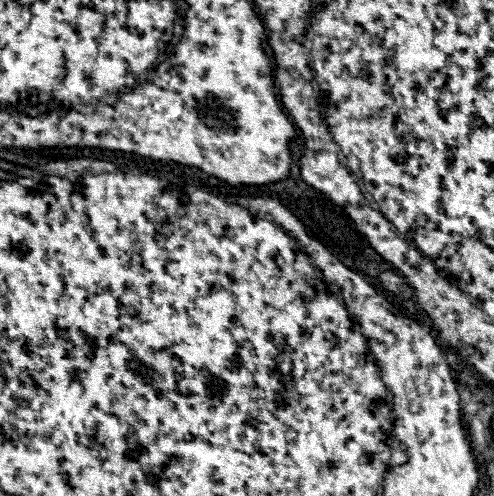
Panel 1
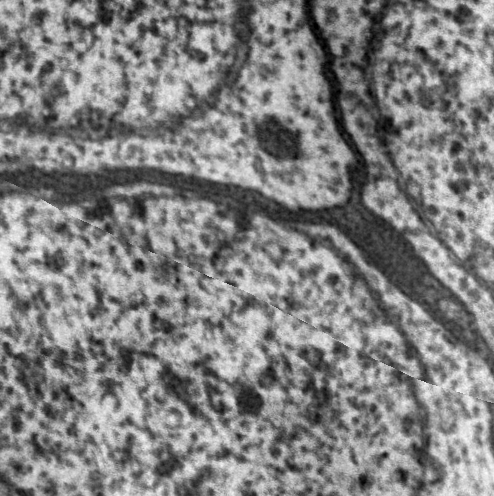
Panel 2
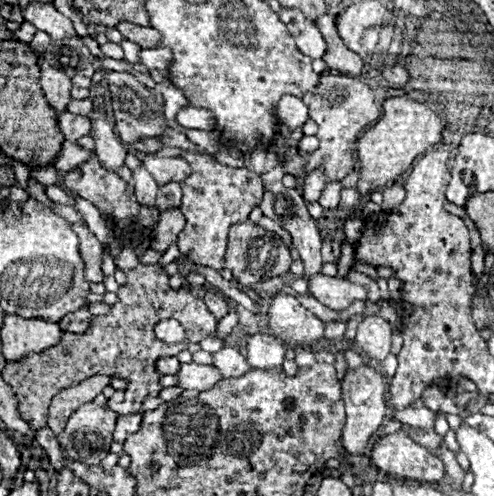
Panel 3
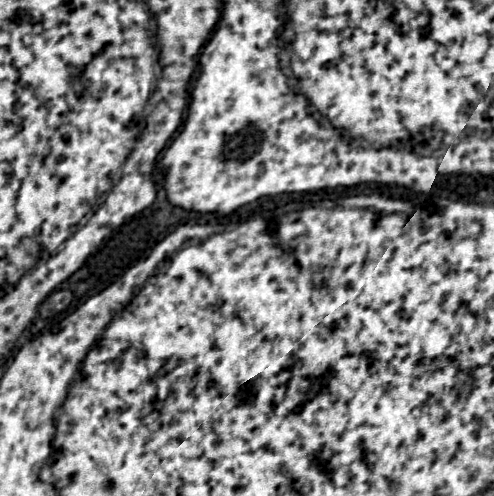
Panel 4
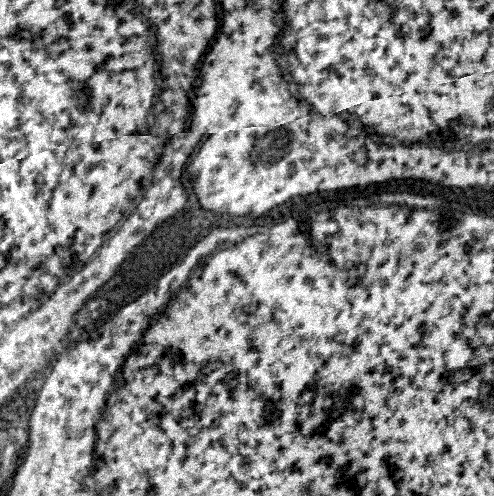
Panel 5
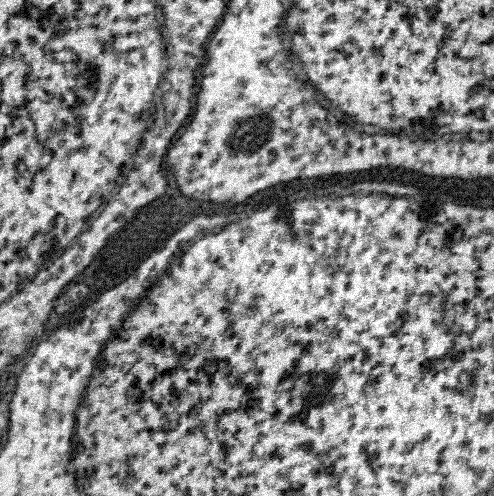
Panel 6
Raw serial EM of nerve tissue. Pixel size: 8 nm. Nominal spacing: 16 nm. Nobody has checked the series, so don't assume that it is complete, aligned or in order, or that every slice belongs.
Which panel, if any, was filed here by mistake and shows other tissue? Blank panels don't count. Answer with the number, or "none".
3

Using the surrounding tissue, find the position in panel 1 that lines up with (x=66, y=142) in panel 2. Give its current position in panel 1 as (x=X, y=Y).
(x=6, y=121)

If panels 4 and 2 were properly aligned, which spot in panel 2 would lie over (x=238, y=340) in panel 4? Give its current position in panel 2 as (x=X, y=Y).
(x=246, y=327)

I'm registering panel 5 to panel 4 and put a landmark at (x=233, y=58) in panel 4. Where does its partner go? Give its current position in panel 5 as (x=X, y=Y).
(x=234, y=66)

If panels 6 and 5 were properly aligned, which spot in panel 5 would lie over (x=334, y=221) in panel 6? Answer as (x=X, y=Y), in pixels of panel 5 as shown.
(x=353, y=234)

